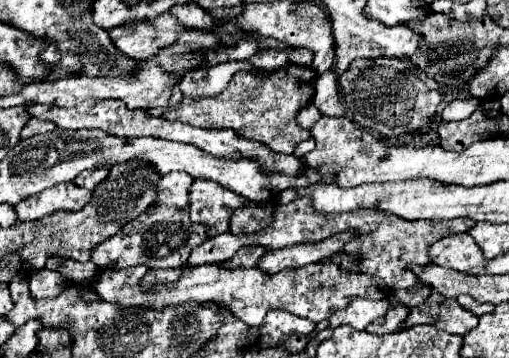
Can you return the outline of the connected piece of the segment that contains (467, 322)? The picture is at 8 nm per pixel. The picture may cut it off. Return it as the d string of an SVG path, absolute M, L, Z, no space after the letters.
M432 289L430 297L422 305L410 309L410 317L406 317L406 325L402 325L402 329L414 325L434 325L436 329L464 337L478 325L478 317L460 307L456 299L446 299Z

